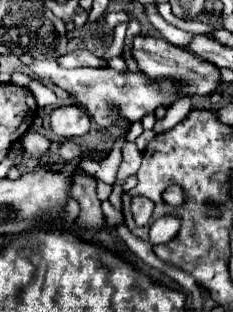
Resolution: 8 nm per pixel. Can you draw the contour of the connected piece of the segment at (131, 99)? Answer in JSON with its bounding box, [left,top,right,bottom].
[27,60,183,128]

